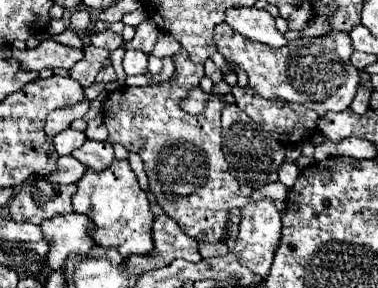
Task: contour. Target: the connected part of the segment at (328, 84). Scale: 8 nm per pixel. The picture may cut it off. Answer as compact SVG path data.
M220 23L216 25L214 41L224 59L228 59L230 71L236 73L242 69L248 75L248 87L254 91L254 95L268 101L306 105L314 109L318 117L324 117L330 111L348 109L360 85L360 73L350 63L350 53L354 49L346 33L330 33L328 37L316 39L302 37L280 49L272 49L268 45L248 41L232 31L226 23Z

